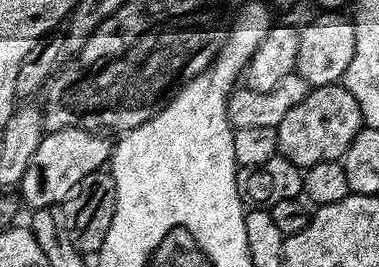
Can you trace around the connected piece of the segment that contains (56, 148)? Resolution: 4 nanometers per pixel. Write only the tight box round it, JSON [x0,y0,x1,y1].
[18,128,114,210]

